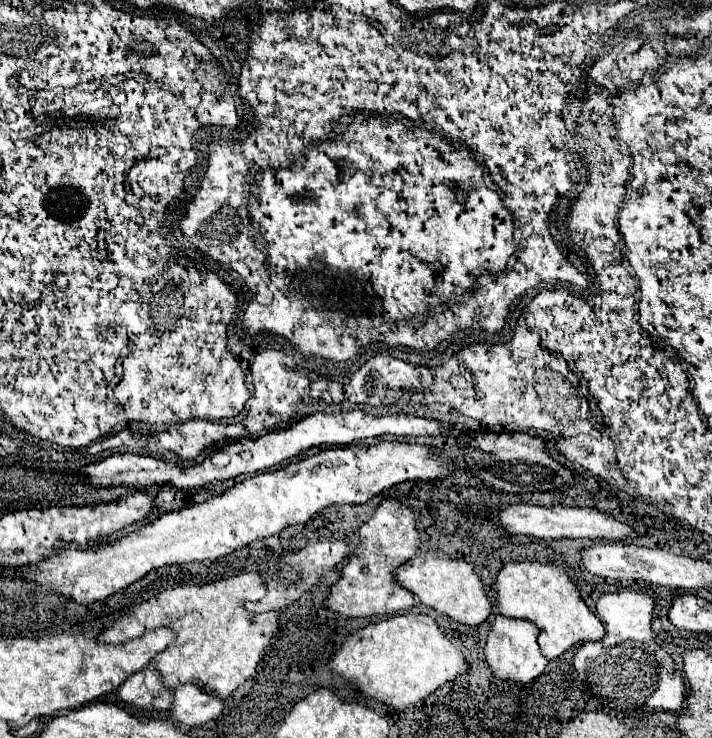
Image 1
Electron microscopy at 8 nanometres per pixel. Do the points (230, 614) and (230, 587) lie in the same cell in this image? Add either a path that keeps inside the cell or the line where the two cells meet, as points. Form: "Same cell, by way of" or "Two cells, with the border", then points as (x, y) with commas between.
Same cell, by way of (231, 601)

